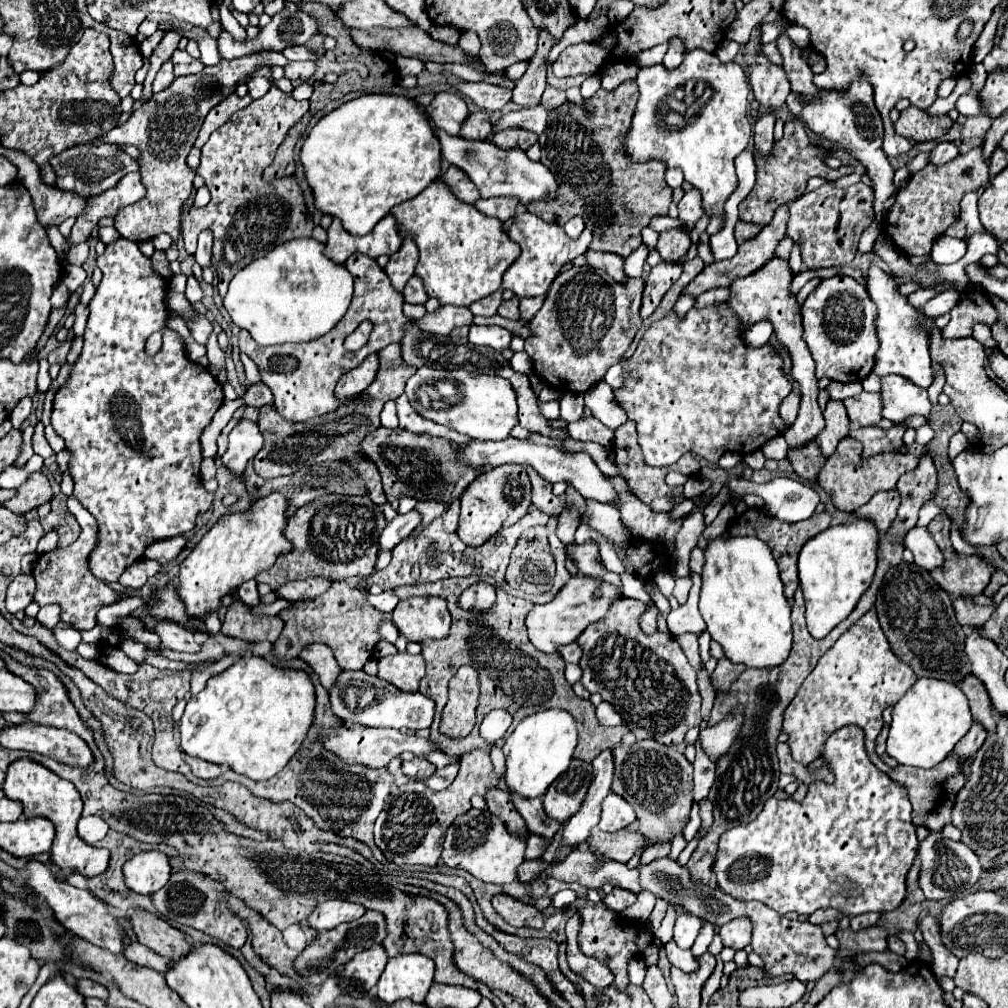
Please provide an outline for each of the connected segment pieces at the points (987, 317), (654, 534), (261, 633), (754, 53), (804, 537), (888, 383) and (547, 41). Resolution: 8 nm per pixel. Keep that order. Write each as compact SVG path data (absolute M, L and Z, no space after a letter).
M983 289L965 291L965 297L961 297L959 303L951 309L951 321L943 329L943 337L971 337L975 323L983 323L987 327L993 327L997 323L997 311L991 305L989 297L985 297Z
M607 477L615 489L619 491L619 511L623 525L629 527L631 535L637 539L647 539L655 543L663 543L673 539L681 527L681 519L673 521L669 513L655 513L643 501L627 491L627 483L623 477Z
M241 601L233 603L227 609L221 633L225 637L235 637L247 643L255 643L255 641L269 641L275 643L279 633L283 629L283 621L277 617L253 617L249 613L249 607L243 605Z
M755 27L751 31L749 43L743 47L743 57L747 63L747 79L753 89L755 99L761 103L763 109L777 111L785 105L789 95L787 75L779 65L773 65L761 51L761 31Z
M747 509L745 513L741 513L741 515L737 515L737 517L731 519L731 523L727 525L723 537L753 535L753 537L759 537L761 541L765 541L771 547L771 551L775 555L775 561L779 565L781 581L785 585L785 597L793 597L793 593L799 587L799 581L797 581L797 555L799 555L801 547L811 537L815 537L821 531L825 531L829 527L829 523L831 523L831 515L829 513L817 513L811 519L805 519L805 521L799 521L799 523L783 523L779 519L771 519L763 509Z
M887 375L881 379L883 417L901 423L909 415L921 415L931 421L931 403L927 391L913 385L909 379L899 375Z
M539 33L539 49L537 55L529 61L527 73L517 81L513 89L513 103L519 107L533 107L541 103L541 95L545 91L545 57L551 51L553 37L547 33Z

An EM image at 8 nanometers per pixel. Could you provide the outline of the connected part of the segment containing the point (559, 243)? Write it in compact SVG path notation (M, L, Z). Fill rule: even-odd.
M521 213L513 219L513 225L507 229L507 235L519 243L521 255L503 275L503 289L515 293L515 297L537 297L547 293L553 279L559 275L561 267L567 265L577 255L584 254L592 241L593 232L586 227L577 241L569 239L561 225L547 223L533 213Z

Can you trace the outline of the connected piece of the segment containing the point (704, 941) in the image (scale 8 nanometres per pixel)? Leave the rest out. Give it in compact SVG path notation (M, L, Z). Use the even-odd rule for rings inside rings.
M703 921L703 927L701 927L701 931L699 931L699 935L697 935L697 939L695 939L695 943L693 943L693 947L691 947L691 951L693 951L693 955L697 957L697 955L703 955L705 951L707 951L707 947L711 945L711 941L713 941L713 925L711 923L707 923L707 921Z

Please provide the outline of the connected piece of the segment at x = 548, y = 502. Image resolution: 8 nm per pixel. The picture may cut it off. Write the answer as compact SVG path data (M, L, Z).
M527 467L527 473L529 473L529 479L531 479L531 485L533 485L533 505L539 507L541 511L549 513L549 515L557 515L563 511L563 503L559 497L555 497L551 493L551 483L547 483L533 467Z

